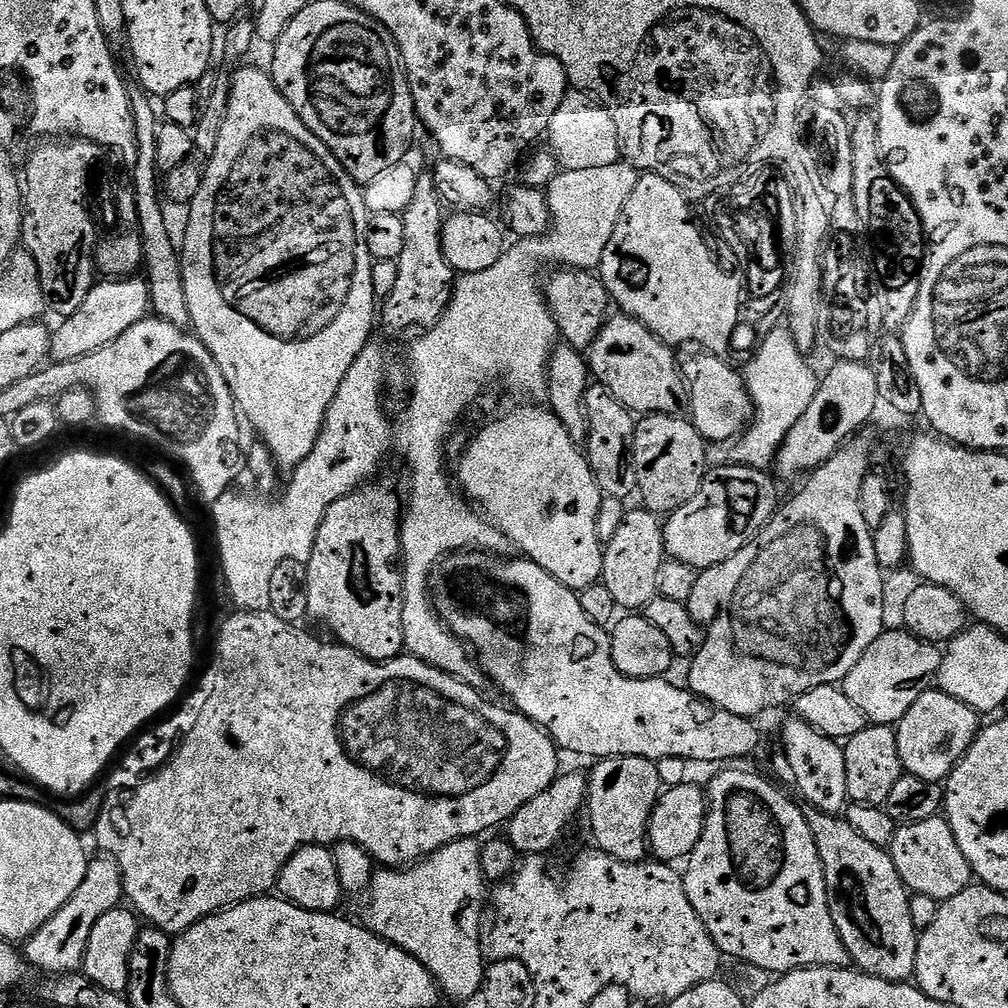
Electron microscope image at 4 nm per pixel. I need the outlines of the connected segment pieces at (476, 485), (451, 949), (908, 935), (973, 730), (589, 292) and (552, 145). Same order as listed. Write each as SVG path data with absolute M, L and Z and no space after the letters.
M516 404L513 408L506 409L501 416L494 417L493 420L465 446L464 453L461 454L460 461L456 464L456 476L454 472L454 480L458 485L459 491L463 493L473 505L481 504L481 506L488 511L488 513L486 513L487 519L491 521L499 531L503 532L513 545L516 546L517 544L517 546L524 551L521 553L523 553L527 559L533 560L538 566L542 566L542 570L546 570L546 574L550 574L558 582L562 582L562 586L573 590L579 590L591 584L601 583L604 575L604 548L598 538L596 523L598 522L598 506L602 499L602 493L600 488L596 485L596 479L590 470L587 455L582 451L581 445L570 438L566 426L562 426L560 419L547 407L527 408L524 404Z
M473 837L455 840L413 865L375 871L366 898L364 924L376 936L397 944L422 962L447 999L476 998L484 984L486 967L482 932L480 936L486 887L479 841Z
M808 806L804 808L804 817L810 826L810 834L814 834L814 842L822 858L828 887L828 909L851 963L867 976L877 976L893 982L911 981L916 975L918 929L914 926L914 918L910 918L910 893L902 882L891 855L885 849L874 846L874 842L866 842L866 838L862 838L862 834L858 834L858 830L854 830L854 826L850 826L843 815L820 812Z
M939 690L924 692L894 728L903 771L909 776L926 778L926 782L947 781L956 763L970 750L981 727L981 717L970 706L958 702L958 698L950 698L950 694Z
M560 266L549 272L552 273L548 281L543 281L542 291L563 343L581 350L591 348L610 312L610 297L604 289L604 281L583 268Z
M572 90L565 95L562 106L558 106L558 110L554 110L554 118L550 118L547 140L547 147L556 157L557 165L566 172L614 166L622 160L618 130L614 126L614 118L610 118L610 110L606 110L599 100L583 92Z

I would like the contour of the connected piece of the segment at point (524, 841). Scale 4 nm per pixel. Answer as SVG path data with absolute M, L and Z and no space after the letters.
M568 772L557 775L556 781L538 798L526 802L518 814L514 814L506 825L506 839L517 853L527 854L530 856L540 856L548 852L564 835L568 832L568 827L576 820L576 815L581 815L582 809L586 804L588 794L588 781L585 773Z

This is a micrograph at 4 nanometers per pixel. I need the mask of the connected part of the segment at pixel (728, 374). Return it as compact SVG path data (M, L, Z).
M684 346L676 352L676 366L688 386L688 412L692 424L705 441L731 442L752 423L752 395L744 387L744 378L715 352L699 346Z

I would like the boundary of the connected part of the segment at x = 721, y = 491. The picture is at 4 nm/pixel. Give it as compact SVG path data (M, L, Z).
M740 464L723 467L713 467L705 475L698 494L662 524L665 553L693 570L713 568L738 554L738 550L747 546L770 523L782 503L782 495L776 489L777 481L771 475L768 477L767 471L744 468Z

